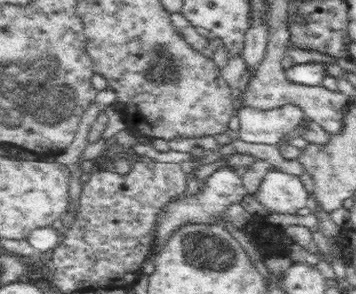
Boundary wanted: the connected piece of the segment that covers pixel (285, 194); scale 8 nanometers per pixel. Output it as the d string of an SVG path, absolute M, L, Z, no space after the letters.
M277 169L267 173L256 195L264 206L283 214L294 214L298 209L307 210L311 196L299 177Z

